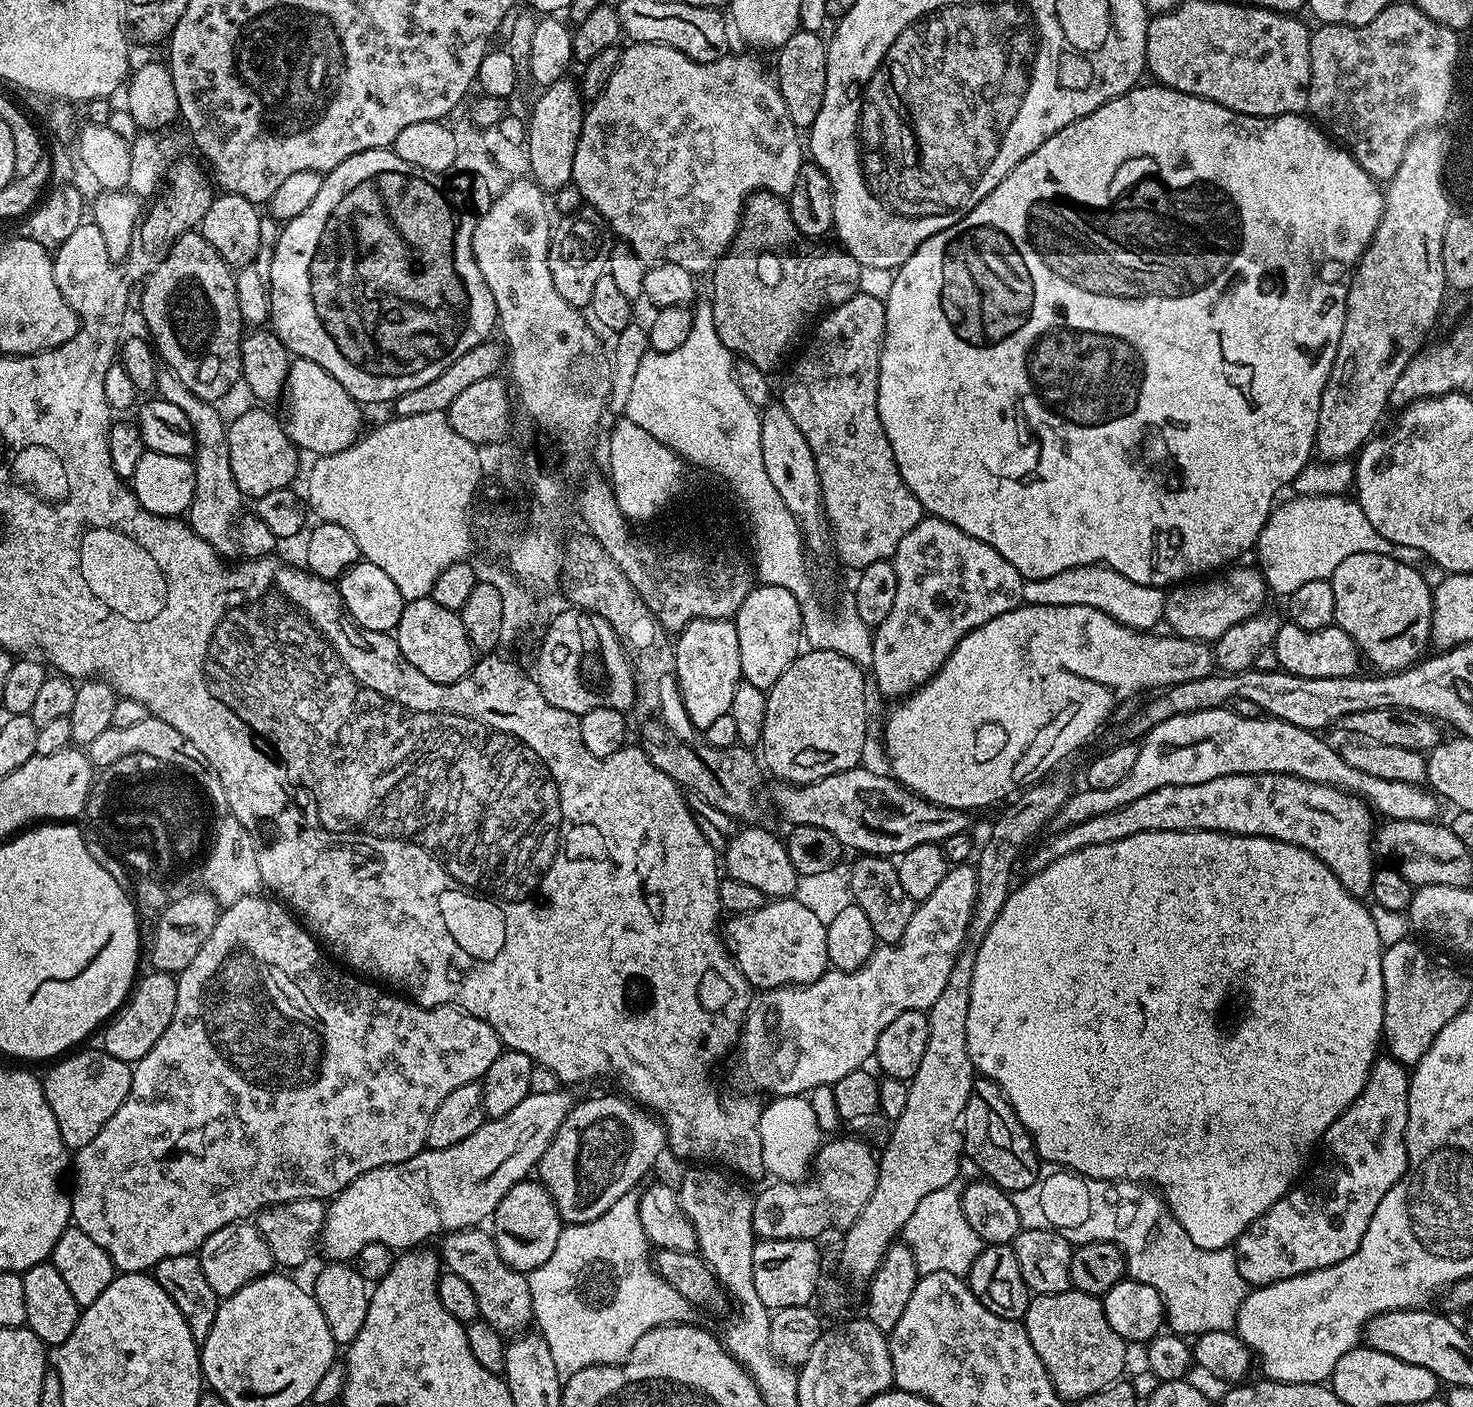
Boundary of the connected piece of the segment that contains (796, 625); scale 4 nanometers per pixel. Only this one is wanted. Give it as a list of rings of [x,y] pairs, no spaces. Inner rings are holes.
[[[760,584],[752,587],[750,594],[746,594],[746,602],[742,602],[736,611],[734,623],[738,630],[743,683],[765,690],[772,688],[774,682],[786,674],[786,666],[790,666],[790,662],[794,662],[802,651],[800,603],[794,594],[790,594],[790,590],[782,590],[782,586]]]

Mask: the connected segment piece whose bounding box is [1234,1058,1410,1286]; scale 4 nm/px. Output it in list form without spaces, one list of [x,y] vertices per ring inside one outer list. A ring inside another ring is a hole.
[[[1391,1058],[1377,1059],[1362,1094],[1326,1130],[1312,1173],[1236,1239],[1238,1274],[1249,1286],[1273,1284],[1313,1268],[1334,1266],[1358,1250],[1378,1202],[1408,1168],[1404,1135],[1409,1079],[1405,1065]]]

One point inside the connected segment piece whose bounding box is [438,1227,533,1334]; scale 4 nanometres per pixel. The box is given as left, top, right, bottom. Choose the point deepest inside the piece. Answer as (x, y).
(503, 1294)

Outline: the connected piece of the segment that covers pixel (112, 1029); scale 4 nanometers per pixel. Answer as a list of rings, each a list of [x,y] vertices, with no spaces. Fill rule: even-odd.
[[[148,970],[135,981],[127,1000],[120,1006],[119,1012],[103,1025],[104,1044],[102,1050],[122,1062],[136,1065],[158,1043],[158,1038],[166,1034],[170,1018],[174,1018],[174,1006],[178,1006],[177,977],[171,972]]]

